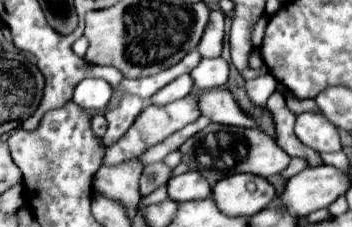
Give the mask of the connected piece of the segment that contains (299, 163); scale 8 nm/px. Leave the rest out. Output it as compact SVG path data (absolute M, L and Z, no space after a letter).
M291 158L289 166L281 172L281 176L283 176L285 180L289 180L291 176L299 174L299 172L301 172L301 170L305 170L305 168L307 168L307 164L303 164L303 160L301 160L301 158Z

